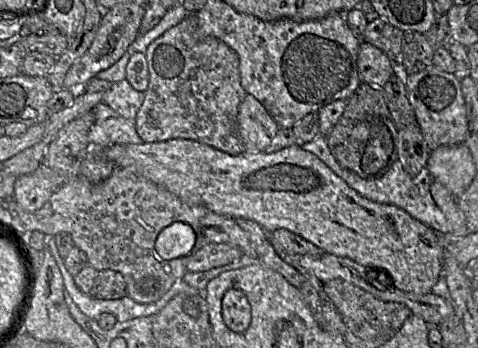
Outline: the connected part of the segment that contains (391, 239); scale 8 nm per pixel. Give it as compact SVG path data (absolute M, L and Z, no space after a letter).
M170 139L167 141L151 143L143 142L139 144L115 144L105 149L104 155L109 161L113 162L116 167L131 169L133 172L144 177L145 179L165 188L189 205L201 205L218 215L223 215L232 219L243 218L252 220L270 232L273 232L277 229L286 229L294 234L299 235L318 248L321 248L325 253L349 258L357 264L368 268L367 270L374 271L373 275L376 275L378 282L383 281L389 283L388 279L391 279L392 286L409 293L426 294L442 288L443 247L446 245L446 243L448 243L449 240L461 238L453 237L452 235L440 234L415 220L405 211L396 206L381 204L364 198L354 189L352 189L342 178L337 176L316 155L303 150L298 145L286 147L273 153L252 153L249 151L244 151L239 155L232 156L198 141L189 139Z

